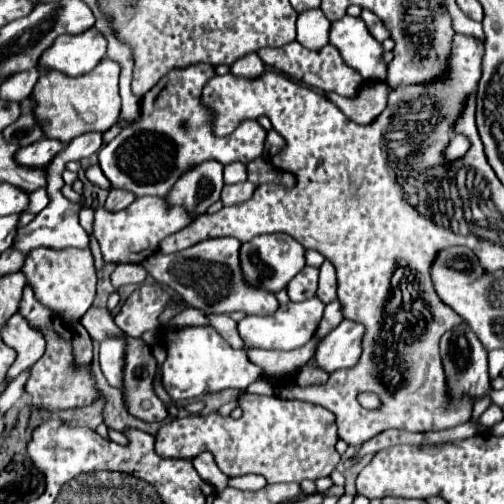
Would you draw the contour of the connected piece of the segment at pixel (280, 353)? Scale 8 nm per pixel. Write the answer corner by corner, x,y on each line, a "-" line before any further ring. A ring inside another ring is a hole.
313,336
305,346
295,348
295,350
251,348
251,350
247,350
247,356
257,366
263,366
263,370
265,370
263,380
273,384
277,378
281,378
281,376
289,374
291,370
307,364
307,360
315,354
315,348
317,348
317,336

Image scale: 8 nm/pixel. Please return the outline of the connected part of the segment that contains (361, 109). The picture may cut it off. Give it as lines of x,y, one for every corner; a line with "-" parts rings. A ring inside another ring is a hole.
367,82
355,98
343,98
339,94
327,94
329,100
345,112
345,116
357,124
373,122
377,114
387,104
387,84
385,82

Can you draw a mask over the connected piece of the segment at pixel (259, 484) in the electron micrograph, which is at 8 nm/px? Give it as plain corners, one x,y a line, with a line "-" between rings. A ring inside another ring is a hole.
249,474
249,476
243,476
243,478
231,478
229,486
237,488
237,490
253,490
253,492
257,492
257,490
265,488
267,482
265,482
265,478
259,478
257,474

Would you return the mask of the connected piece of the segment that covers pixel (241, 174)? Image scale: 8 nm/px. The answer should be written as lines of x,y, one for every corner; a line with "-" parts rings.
233,162
233,164
225,166
225,184
235,184
235,182
243,182
243,180
247,180
245,164

